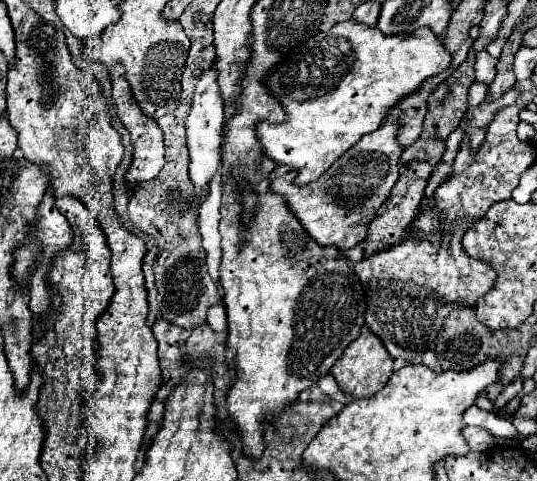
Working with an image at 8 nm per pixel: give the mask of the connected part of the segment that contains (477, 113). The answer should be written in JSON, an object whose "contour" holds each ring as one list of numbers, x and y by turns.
{"contour":[[511,89,509,95,503,95,501,99,497,101,485,101,483,105,479,107,469,107,467,115,467,123,465,123,465,135,469,137,469,145,471,145,471,151,477,151,485,139,485,133,487,133,487,127,489,123,495,119,495,115,499,113,499,109,507,107,507,105,513,105,519,97,519,91,517,89]]}

